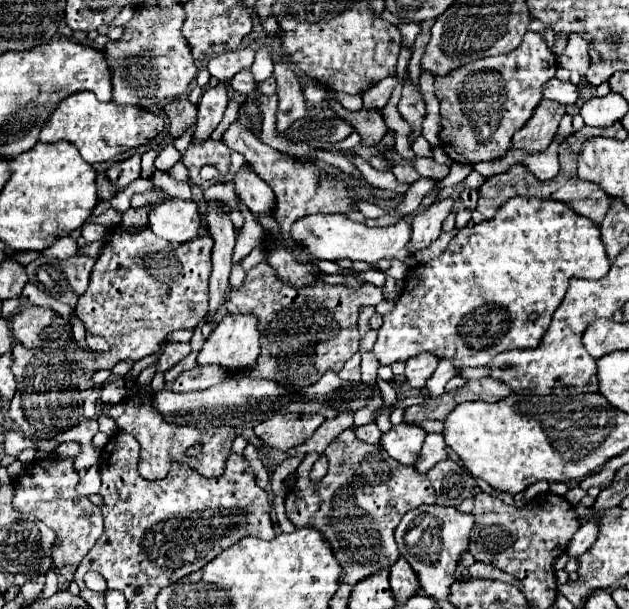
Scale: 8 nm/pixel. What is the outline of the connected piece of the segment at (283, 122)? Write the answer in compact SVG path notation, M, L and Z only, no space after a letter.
M278 62L274 64L274 78L278 82L278 116L276 116L276 128L282 134L294 120L304 118L308 114L306 102L300 92L298 76L294 74L290 62Z

